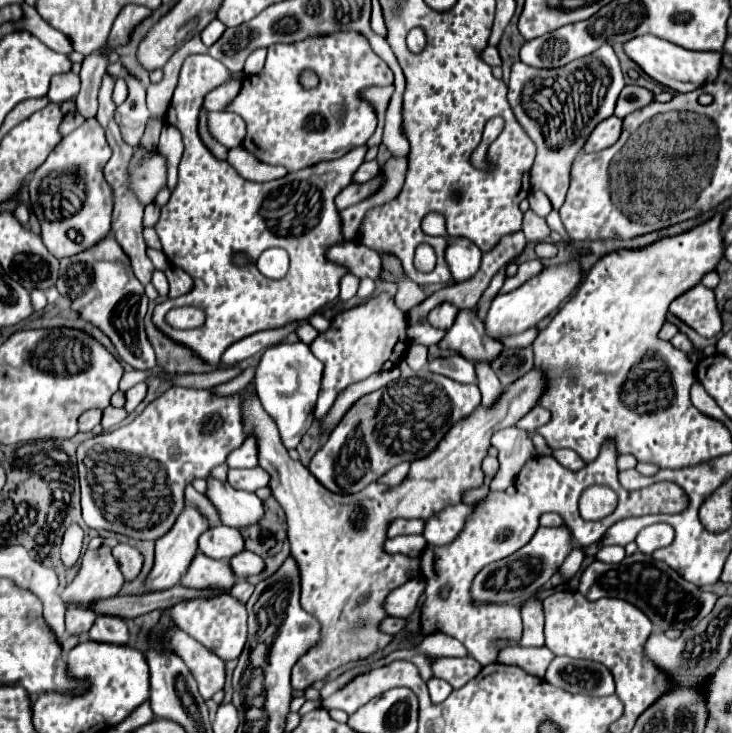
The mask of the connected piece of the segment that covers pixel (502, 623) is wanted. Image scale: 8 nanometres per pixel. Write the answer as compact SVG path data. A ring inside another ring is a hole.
M605 442L597 460L585 464L581 470L573 472L563 468L553 456L535 456L523 466L516 478L515 496L507 496L505 492L493 492L487 500L475 510L475 514L467 520L463 532L449 546L427 546L423 554L423 576L427 580L425 588L425 604L423 604L423 634L445 632L457 638L467 652L481 662L483 666L497 660L497 650L491 646L493 640L509 640L509 644L517 644L522 635L522 619L520 608L514 604L477 604L471 598L471 582L475 574L487 566L489 562L503 560L523 548L539 526L539 516L545 512L557 512L565 518L565 524L571 528L573 538L581 546L599 543L607 532L607 528L621 518L627 516L643 516L643 514L676 514L689 504L685 491L673 482L657 482L649 488L627 492L617 480L617 458L619 452L613 442ZM601 484L611 486L617 492L617 508L603 520L587 521L579 514L579 498L585 488ZM433 552L435 570L427 570L427 554ZM443 588L449 588L447 600L439 598Z

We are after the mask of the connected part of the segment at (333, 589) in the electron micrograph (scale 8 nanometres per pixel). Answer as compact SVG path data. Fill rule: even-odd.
M535 370L527 372L515 384L505 388L501 400L493 408L479 406L471 416L457 422L445 434L441 444L431 452L431 456L425 456L425 458L415 460L411 464L411 470L409 470L407 478L399 486L387 488L383 484L373 482L357 494L335 494L335 492L327 490L317 478L313 478L313 474L307 470L307 466L293 460L289 456L287 448L281 444L277 424L263 410L259 398L255 396L255 388L249 384L247 388L241 390L241 398L243 398L241 412L243 412L245 432L247 432L247 436L257 436L259 466L265 468L271 474L269 488L273 490L275 500L283 506L283 510L287 514L291 558L297 562L299 576L301 576L301 606L311 616L319 618L319 624L321 624L321 644L317 644L315 648L309 648L309 652L305 652L305 656L301 656L301 660L297 660L297 664L293 666L293 674L291 674L293 690L303 690L303 688L311 686L317 680L325 680L339 666L349 664L353 660L355 662L365 660L365 658L373 656L375 652L383 650L393 640L391 634L385 634L379 628L381 622L389 616L385 612L385 606L383 606L385 598L395 588L403 586L409 580L411 570L421 572L421 558L409 558L409 556L403 556L403 554L393 554L391 556L389 552L385 552L383 546L385 546L385 540L387 540L389 524L397 518L403 518L403 516L433 518L441 510L445 510L447 506L461 504L465 492L469 492L473 488L479 488L483 484L481 460L489 452L489 446L491 446L489 440L491 440L493 432L501 430L501 428L509 428L521 416L525 416L537 404L539 396L541 396L541 390L545 390L543 376Z

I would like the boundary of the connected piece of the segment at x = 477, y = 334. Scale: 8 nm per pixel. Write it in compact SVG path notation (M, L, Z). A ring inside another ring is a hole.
M459 312L453 328L443 336L437 344L441 350L457 350L463 358L477 364L477 360L485 360L491 364L501 356L505 346L497 340L491 340L483 332L483 322L469 312Z

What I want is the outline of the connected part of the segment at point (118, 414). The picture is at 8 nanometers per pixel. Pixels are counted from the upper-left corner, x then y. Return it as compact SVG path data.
M107 406L103 410L103 420L101 420L101 426L103 430L111 430L113 426L121 424L123 420L127 418L127 412L123 408L113 408L113 406Z

